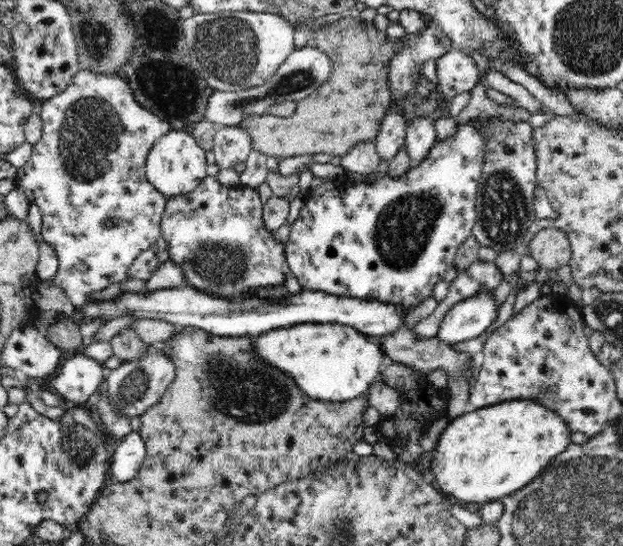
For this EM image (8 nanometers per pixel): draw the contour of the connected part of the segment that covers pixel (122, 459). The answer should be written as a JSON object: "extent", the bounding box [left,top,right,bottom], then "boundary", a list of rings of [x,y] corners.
{"extent":[110,431,145,483],"boundary":[[[131,431],[124,436],[110,460],[110,480],[124,483],[135,478],[145,454],[145,443],[138,432]]]}

